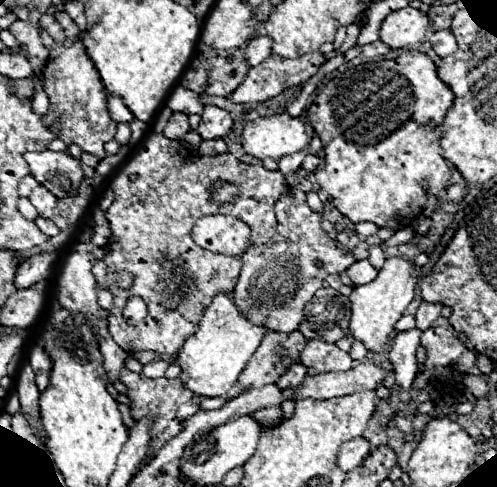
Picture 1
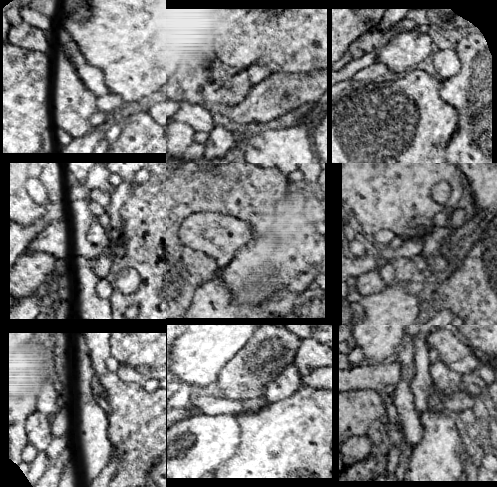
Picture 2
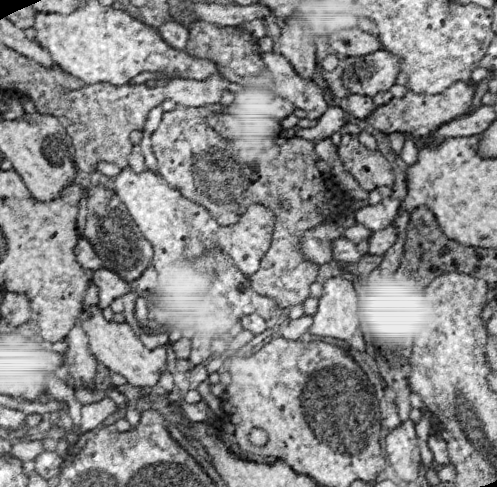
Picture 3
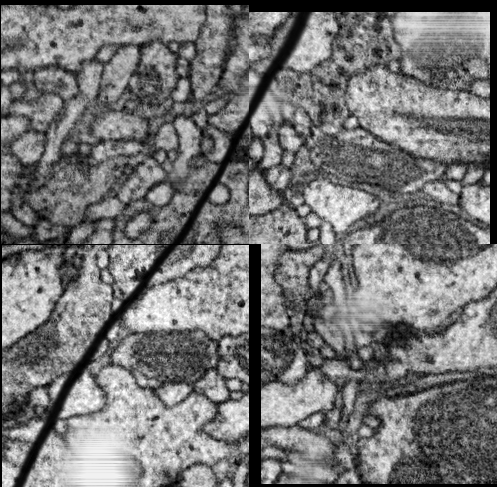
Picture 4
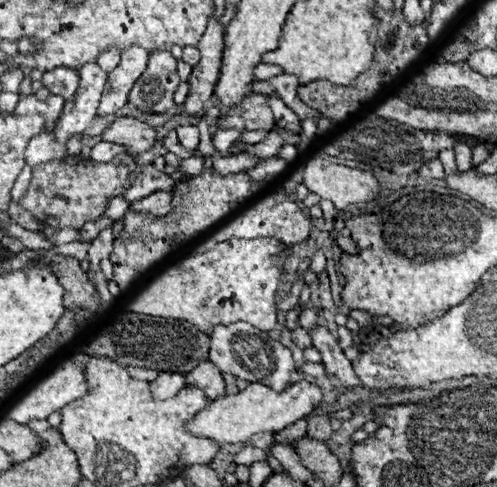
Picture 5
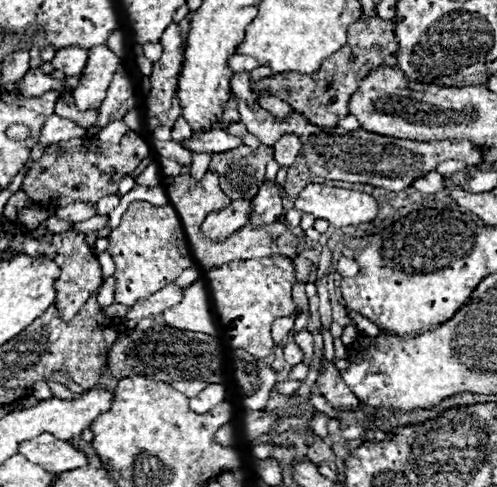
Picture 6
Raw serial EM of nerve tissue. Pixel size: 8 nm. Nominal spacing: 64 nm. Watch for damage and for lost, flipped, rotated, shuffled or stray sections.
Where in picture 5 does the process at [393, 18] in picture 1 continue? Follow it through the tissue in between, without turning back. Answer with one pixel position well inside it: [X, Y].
[496, 193]

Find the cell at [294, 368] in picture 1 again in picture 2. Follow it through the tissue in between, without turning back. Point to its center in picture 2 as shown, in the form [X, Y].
[278, 390]

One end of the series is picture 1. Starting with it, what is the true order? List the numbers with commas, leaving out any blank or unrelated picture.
1, 2, 3, 4, 5, 6

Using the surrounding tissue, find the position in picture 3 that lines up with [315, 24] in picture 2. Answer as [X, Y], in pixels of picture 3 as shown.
[451, 375]

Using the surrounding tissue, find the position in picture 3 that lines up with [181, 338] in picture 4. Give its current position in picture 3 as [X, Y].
[134, 235]

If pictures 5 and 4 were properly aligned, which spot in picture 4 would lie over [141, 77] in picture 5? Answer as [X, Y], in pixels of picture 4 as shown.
[137, 74]

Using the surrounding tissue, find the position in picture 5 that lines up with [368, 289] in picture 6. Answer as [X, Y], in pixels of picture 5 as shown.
[370, 273]

